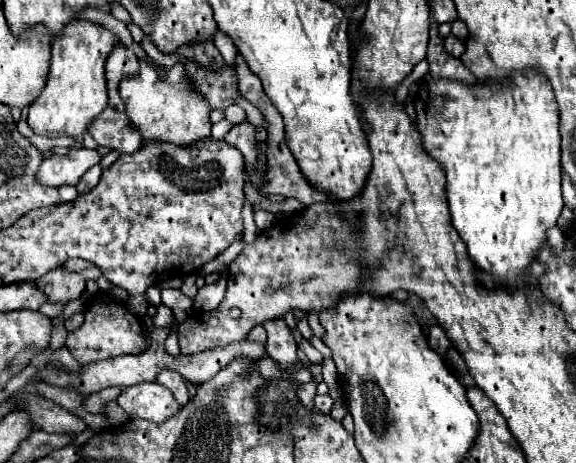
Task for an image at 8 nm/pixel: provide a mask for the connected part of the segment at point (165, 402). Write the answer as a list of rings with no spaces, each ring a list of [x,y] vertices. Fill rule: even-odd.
[[[141,382],[137,386],[129,386],[121,392],[117,402],[131,418],[143,418],[155,424],[165,422],[181,410],[173,394],[157,382]]]

